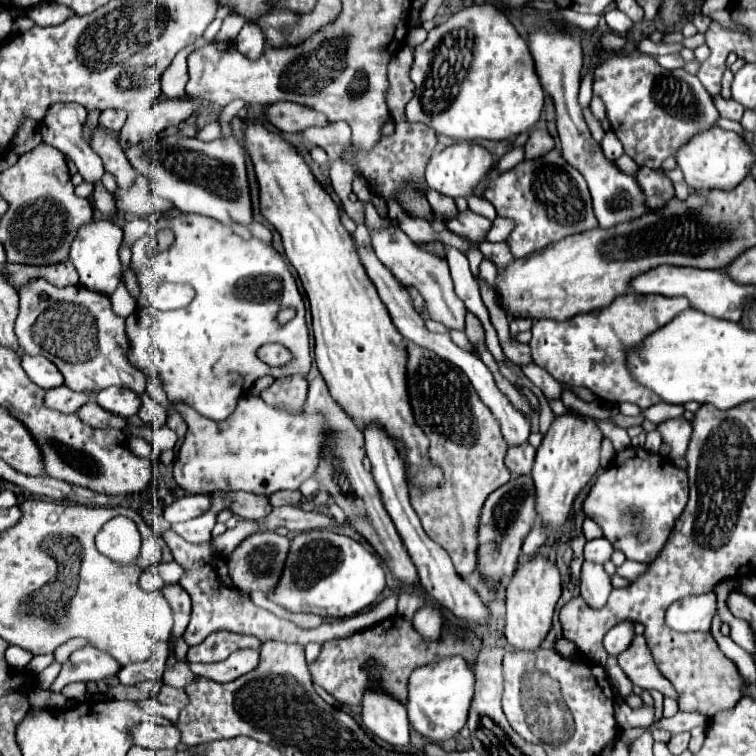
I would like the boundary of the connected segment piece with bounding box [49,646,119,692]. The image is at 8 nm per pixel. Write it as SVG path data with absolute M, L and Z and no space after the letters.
M87 646L87 648L75 650L69 656L59 676L51 684L49 692L61 692L63 686L71 682L93 682L93 680L109 678L109 676L115 676L117 670L119 670L119 664L115 664L109 654L103 654L101 650Z

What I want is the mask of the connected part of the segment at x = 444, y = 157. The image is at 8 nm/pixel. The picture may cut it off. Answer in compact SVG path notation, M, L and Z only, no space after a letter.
M459 142L459 144L453 144L453 146L447 146L445 150L441 152L435 152L427 164L427 170L425 170L425 178L427 178L427 186L431 190L437 190L445 196L451 196L451 198L467 198L475 192L475 188L479 186L479 182L489 174L489 170L493 168L495 164L495 158L493 154L479 146L479 144L469 144L469 142Z

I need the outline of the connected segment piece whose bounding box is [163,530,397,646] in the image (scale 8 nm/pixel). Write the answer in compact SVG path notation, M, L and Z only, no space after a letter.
M167 530L163 534L163 540L169 546L175 562L179 566L185 566L185 576L181 578L179 584L189 592L191 604L193 604L193 608L191 608L191 620L189 620L189 626L187 626L187 630L183 634L183 638L185 638L185 642L189 646L200 644L209 634L218 630L230 630L231 632L239 632L239 634L251 634L251 636L261 638L261 642L283 638L285 642L307 644L307 642L319 642L321 638L351 636L351 634L355 634L355 632L359 632L363 628L373 626L379 620L385 620L385 618L397 614L397 598L395 596L389 596L387 600L381 600L371 610L361 612L361 614L355 614L355 618L331 620L331 622L323 622L315 630L301 630L293 622L281 620L275 614L271 614L271 612L267 612L263 608L257 608L251 602L251 598L241 600L239 594L237 594L237 590L235 590L235 586L233 586L233 582L231 582L231 578L229 578L225 558L219 558L217 554L213 554L211 542L205 542L205 544L189 544L181 536L177 536L173 530Z

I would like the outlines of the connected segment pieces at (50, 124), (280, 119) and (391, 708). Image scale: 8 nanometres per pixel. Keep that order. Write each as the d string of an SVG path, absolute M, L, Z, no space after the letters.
M73 104L51 106L47 118L43 120L41 136L43 142L55 146L75 162L85 182L95 184L103 176L103 162L83 140L81 128L85 118L87 112L83 110L83 106L77 106L77 110Z
M277 102L267 108L267 118L273 126L287 134L301 134L311 126L327 126L329 120L321 112L293 102Z
M363 690L361 716L363 726L377 738L399 748L409 744L407 708L385 690Z

